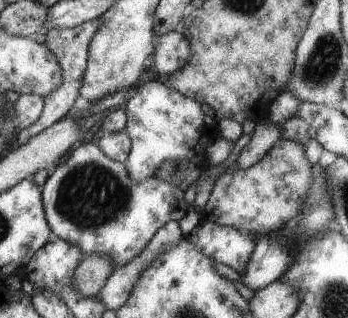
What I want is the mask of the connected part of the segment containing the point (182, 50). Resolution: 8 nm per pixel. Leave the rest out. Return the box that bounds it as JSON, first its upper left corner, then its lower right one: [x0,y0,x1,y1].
[152,29,191,79]

